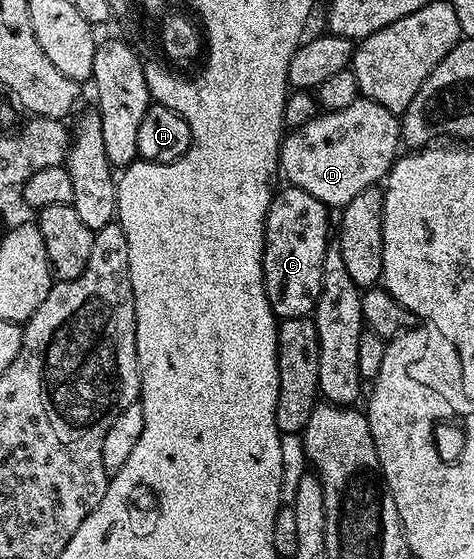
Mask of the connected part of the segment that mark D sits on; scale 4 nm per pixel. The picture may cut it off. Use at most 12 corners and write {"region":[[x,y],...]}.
{"region":[[360,99],[279,147],[288,186],[339,211],[386,178],[400,118]]}

